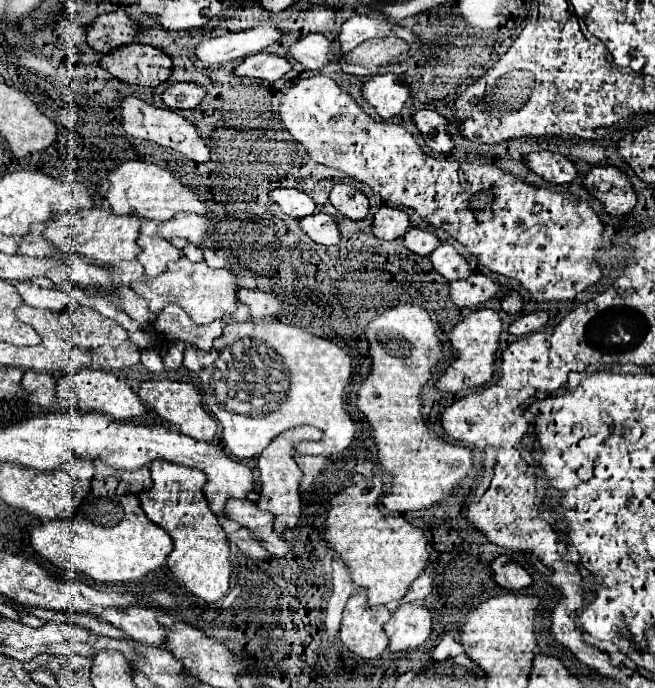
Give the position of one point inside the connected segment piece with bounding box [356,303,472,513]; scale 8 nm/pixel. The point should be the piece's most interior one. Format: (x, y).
(404, 350)

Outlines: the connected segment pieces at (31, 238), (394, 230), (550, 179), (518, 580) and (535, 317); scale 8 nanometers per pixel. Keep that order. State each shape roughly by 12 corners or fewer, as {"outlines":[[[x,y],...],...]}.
{"outlines":[[[46,223],[30,225],[18,243],[18,255],[44,259],[54,245],[42,237]],[[380,207],[372,219],[372,235],[384,241],[402,237],[408,215]],[[550,151],[528,153],[522,161],[550,185],[576,177],[574,163]],[[506,555],[492,561],[494,583],[520,591],[532,583],[526,569]],[[546,311],[520,315],[510,327],[512,335],[528,335],[544,327]]]}

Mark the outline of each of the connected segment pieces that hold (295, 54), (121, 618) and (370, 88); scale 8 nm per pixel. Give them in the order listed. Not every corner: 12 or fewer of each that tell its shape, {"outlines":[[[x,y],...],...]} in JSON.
{"outlines":[[[306,35],[286,49],[304,69],[328,65],[332,41]],[[132,605],[92,617],[144,645],[162,645],[154,609]],[[374,75],[362,97],[376,115],[390,119],[408,101],[408,87],[396,75]]]}

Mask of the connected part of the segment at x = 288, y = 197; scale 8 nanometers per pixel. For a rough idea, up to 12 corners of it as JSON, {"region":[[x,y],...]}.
{"region":[[274,189],[268,193],[280,209],[302,219],[316,213],[304,191]]}

